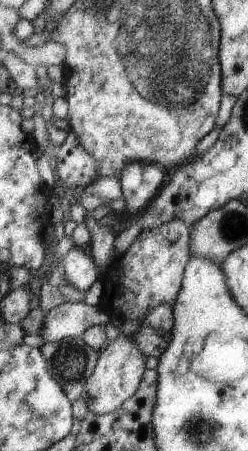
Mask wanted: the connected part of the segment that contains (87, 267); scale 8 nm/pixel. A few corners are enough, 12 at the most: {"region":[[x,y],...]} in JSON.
{"region":[[87,248],[63,257],[70,284],[86,292],[100,270]]}

